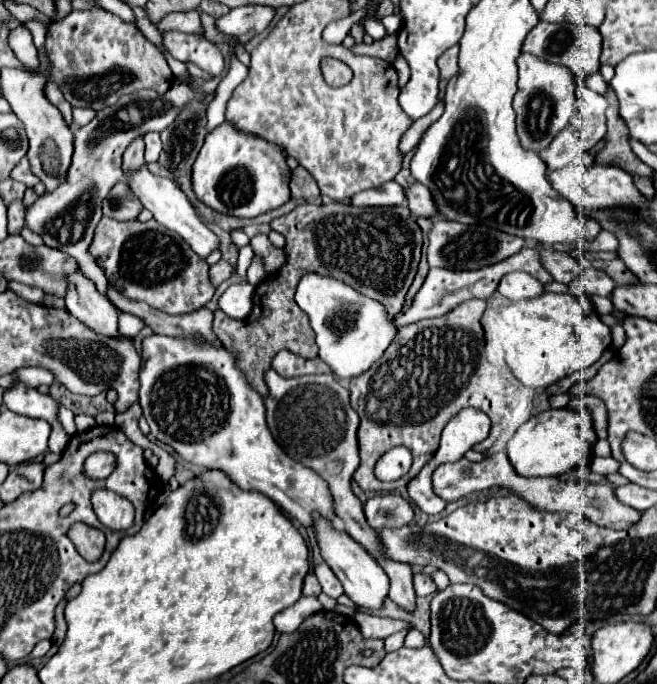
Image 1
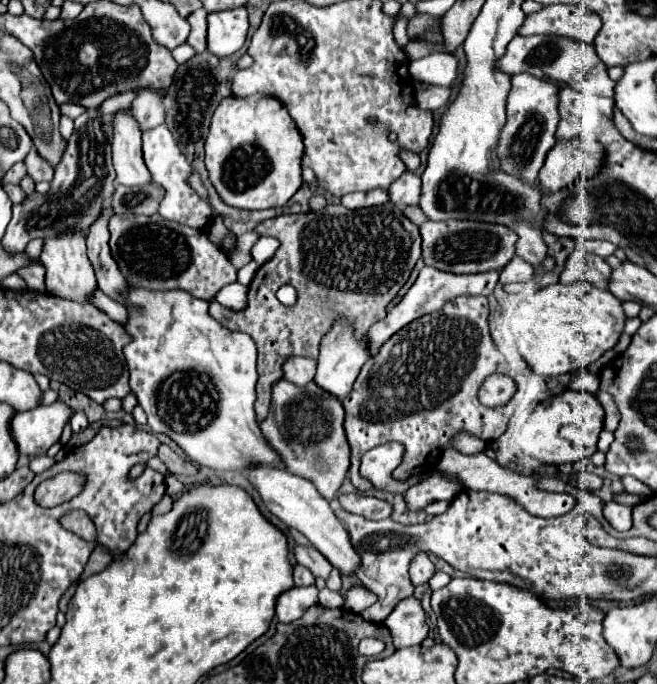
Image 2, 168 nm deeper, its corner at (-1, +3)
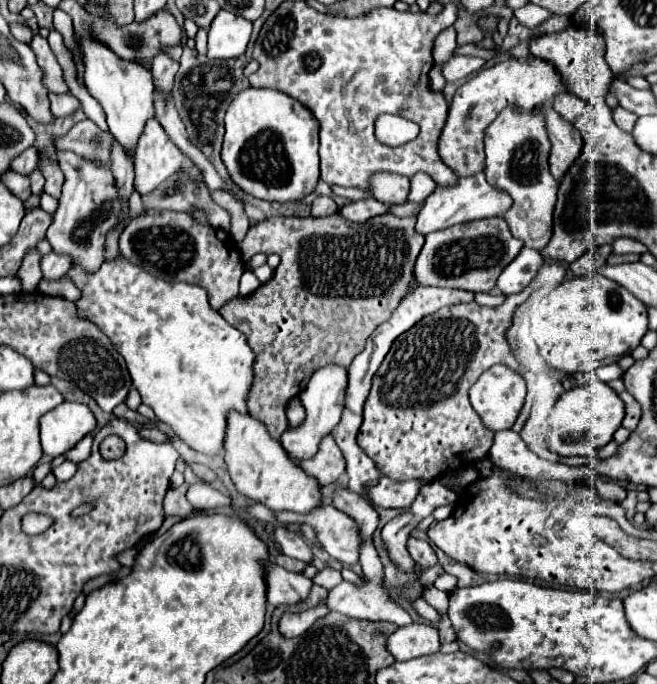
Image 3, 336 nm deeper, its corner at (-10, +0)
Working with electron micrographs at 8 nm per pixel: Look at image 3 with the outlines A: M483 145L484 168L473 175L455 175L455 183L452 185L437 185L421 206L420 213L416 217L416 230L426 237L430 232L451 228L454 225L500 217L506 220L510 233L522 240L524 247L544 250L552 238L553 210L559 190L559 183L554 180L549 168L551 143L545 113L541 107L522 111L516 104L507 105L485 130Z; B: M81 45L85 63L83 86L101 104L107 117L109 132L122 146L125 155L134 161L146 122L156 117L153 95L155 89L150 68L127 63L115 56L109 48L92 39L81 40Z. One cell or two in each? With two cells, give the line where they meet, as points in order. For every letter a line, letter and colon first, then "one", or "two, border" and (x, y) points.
A: two, border (484, 168), (488, 181), (504, 189), (512, 200), (509, 210), (503, 217)
B: one

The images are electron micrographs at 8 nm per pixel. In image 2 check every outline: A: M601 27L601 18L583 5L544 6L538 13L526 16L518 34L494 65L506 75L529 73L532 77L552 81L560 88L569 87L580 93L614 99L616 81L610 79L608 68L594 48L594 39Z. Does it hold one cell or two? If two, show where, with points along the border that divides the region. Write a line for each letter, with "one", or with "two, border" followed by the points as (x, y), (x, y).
A: two, border (517, 34), (565, 36), (576, 42), (593, 46)

